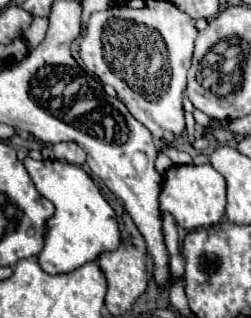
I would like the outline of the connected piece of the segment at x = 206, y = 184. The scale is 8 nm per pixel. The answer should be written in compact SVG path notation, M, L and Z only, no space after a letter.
M210 164L202 166L172 166L164 176L164 188L160 194L160 212L170 212L178 226L194 230L202 226L218 224L226 210L226 180Z

